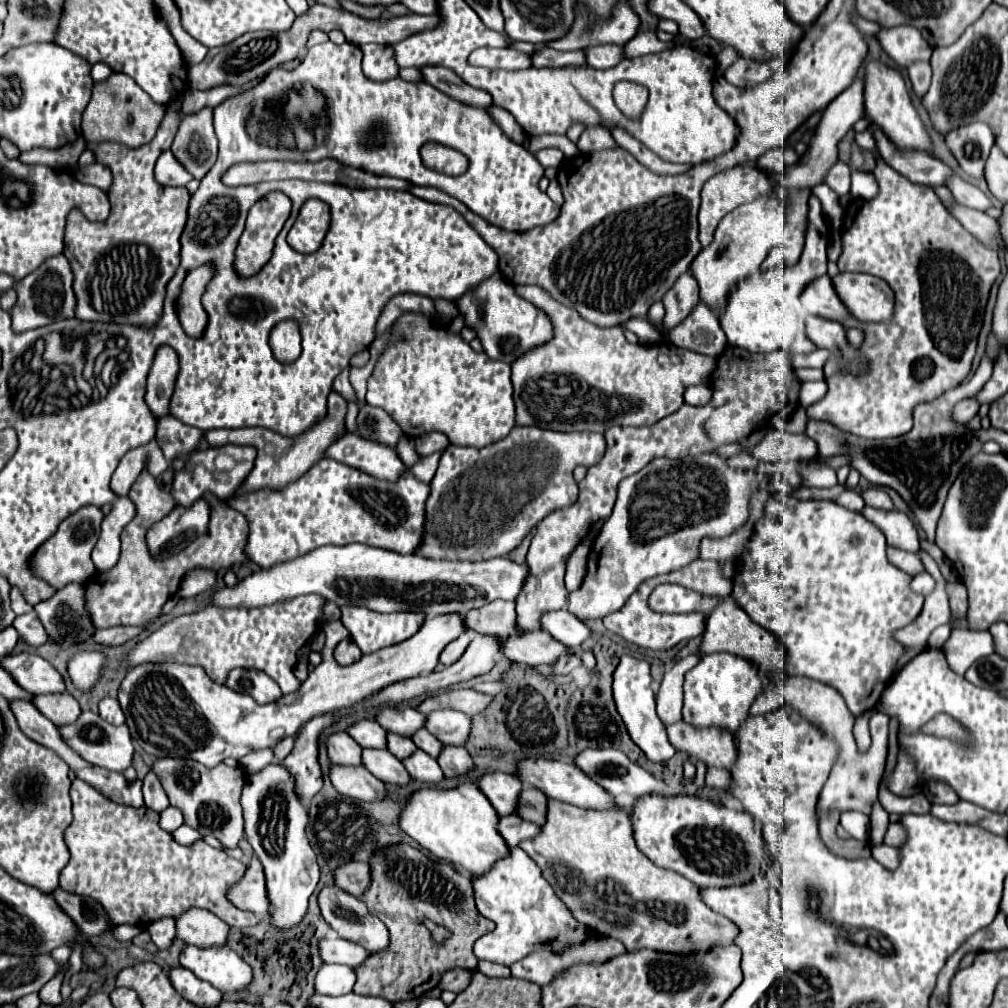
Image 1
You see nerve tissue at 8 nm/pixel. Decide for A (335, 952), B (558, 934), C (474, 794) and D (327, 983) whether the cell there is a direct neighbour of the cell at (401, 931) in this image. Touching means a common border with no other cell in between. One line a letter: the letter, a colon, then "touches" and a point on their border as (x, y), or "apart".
A: touches (362, 963)
B: touches (481, 915)
C: touches (434, 857)
D: touches (355, 980)

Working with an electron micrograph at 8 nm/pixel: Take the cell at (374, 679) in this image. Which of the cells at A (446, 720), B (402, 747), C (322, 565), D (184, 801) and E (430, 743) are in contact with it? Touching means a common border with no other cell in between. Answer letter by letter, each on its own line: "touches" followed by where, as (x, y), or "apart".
A: apart
B: apart
C: touches (445, 614)
D: touches (191, 759)
E: apart

